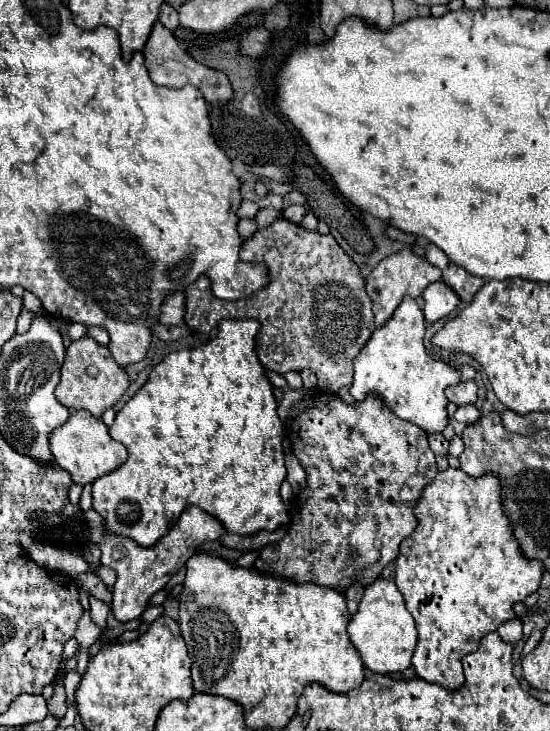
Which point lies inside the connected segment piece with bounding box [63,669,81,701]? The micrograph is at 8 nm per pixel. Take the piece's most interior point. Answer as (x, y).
(72, 679)

